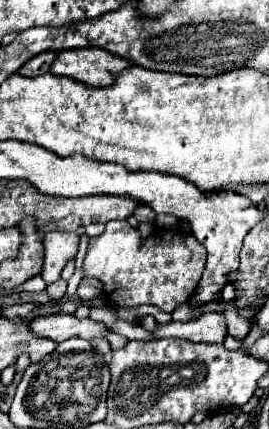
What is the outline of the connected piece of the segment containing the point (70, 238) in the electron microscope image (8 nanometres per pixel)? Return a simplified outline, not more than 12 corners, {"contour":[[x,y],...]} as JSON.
{"contour":[[49,231],[43,237],[45,283],[59,279],[77,255],[75,233]]}

